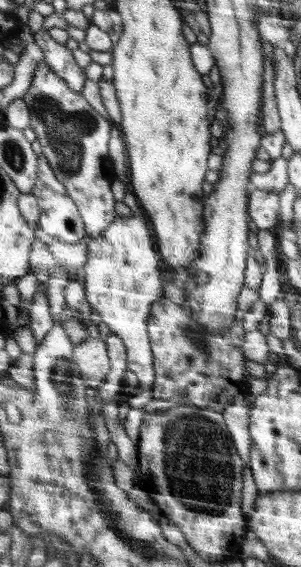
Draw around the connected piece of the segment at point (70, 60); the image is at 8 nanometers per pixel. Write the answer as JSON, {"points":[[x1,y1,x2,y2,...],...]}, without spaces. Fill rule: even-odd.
{"points":[[41,29,35,34,37,44,44,50,46,61,51,69,62,76,72,90,83,93,89,82,87,71,78,66,74,58,74,49,67,44,60,44,52,38,48,30]]}

